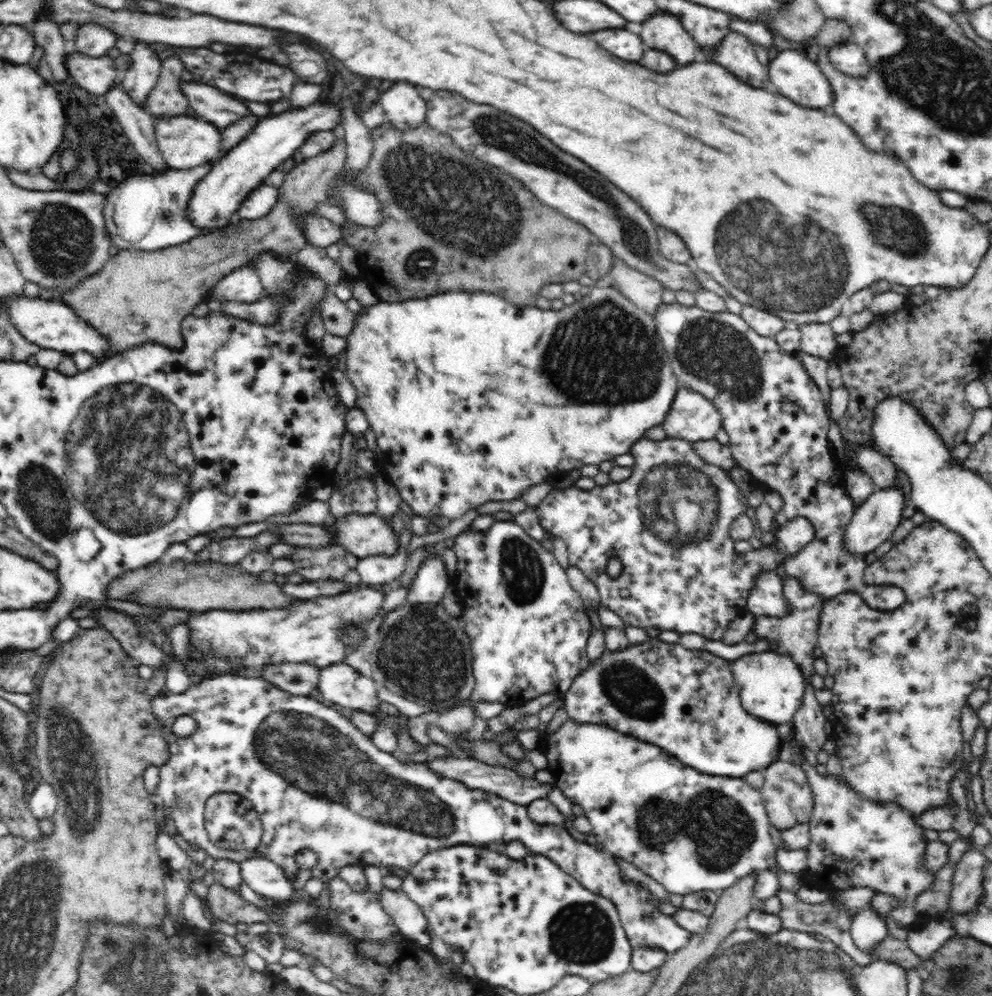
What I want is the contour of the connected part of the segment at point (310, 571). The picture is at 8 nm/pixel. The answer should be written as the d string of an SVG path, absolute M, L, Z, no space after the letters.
M334 544L324 546L324 548L310 548L309 546L295 547L290 559L296 565L296 572L306 581L315 580L342 580L348 570L356 569L359 558L352 553L349 553L344 547Z

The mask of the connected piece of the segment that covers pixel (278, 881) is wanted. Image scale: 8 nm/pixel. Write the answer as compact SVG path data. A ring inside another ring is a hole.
M263 856L250 857L240 862L241 878L254 892L273 900L288 900L297 889L284 877L276 863Z

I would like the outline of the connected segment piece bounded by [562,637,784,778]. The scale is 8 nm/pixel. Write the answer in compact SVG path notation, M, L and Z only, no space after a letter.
M647 637L640 642L640 644L630 644L626 648L620 648L620 650L614 650L610 652L607 650L604 656L600 656L598 660L589 662L588 668L582 671L582 674L578 674L572 682L572 686L568 689L566 694L562 695L562 699L565 704L565 709L568 714L568 718L578 724L598 724L605 725L611 729L617 730L622 734L640 738L644 742L650 742L650 744L656 744L660 746L664 752L668 752L670 756L678 758L682 765L690 766L690 768L696 768L700 770L702 774L712 774L712 776L730 776L730 778L742 778L750 772L756 772L756 770L762 771L766 766L770 766L774 761L778 760L778 756L782 748L782 730L784 728L769 723L758 717L753 717L740 703L740 689L732 677L732 667L730 667L730 661L727 661L720 656L716 656L709 651L704 650L690 650L676 643L666 643L660 640L658 637Z

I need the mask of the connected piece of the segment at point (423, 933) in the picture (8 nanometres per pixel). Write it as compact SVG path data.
M384 887L380 894L380 904L399 928L404 939L419 947L430 948L429 922L422 909L403 890L393 891Z

